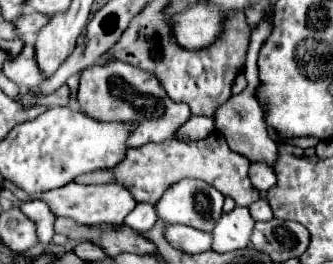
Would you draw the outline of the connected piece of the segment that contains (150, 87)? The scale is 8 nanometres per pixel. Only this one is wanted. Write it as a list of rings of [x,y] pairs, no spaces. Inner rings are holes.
[[[109,60],[105,64],[95,64],[81,72],[79,78],[79,106],[81,112],[95,120],[109,122],[139,122],[139,128],[129,136],[129,148],[143,146],[147,142],[161,142],[171,138],[179,126],[183,126],[191,112],[187,104],[173,102],[161,88],[161,82],[141,68],[133,68],[121,60]]]

